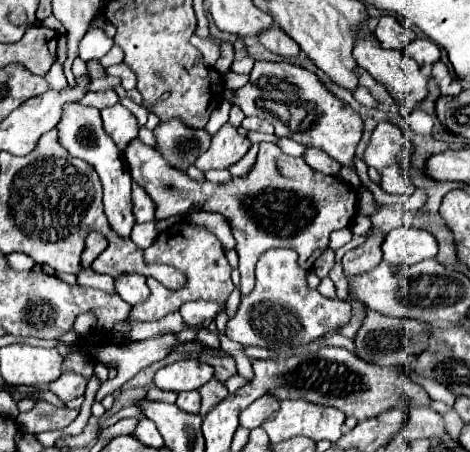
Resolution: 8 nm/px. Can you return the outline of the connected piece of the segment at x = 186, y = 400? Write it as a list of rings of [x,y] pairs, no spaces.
[[[192,390],[192,392],[180,392],[176,404],[178,404],[184,412],[198,414],[198,412],[200,412],[200,394],[198,394],[196,390]]]

